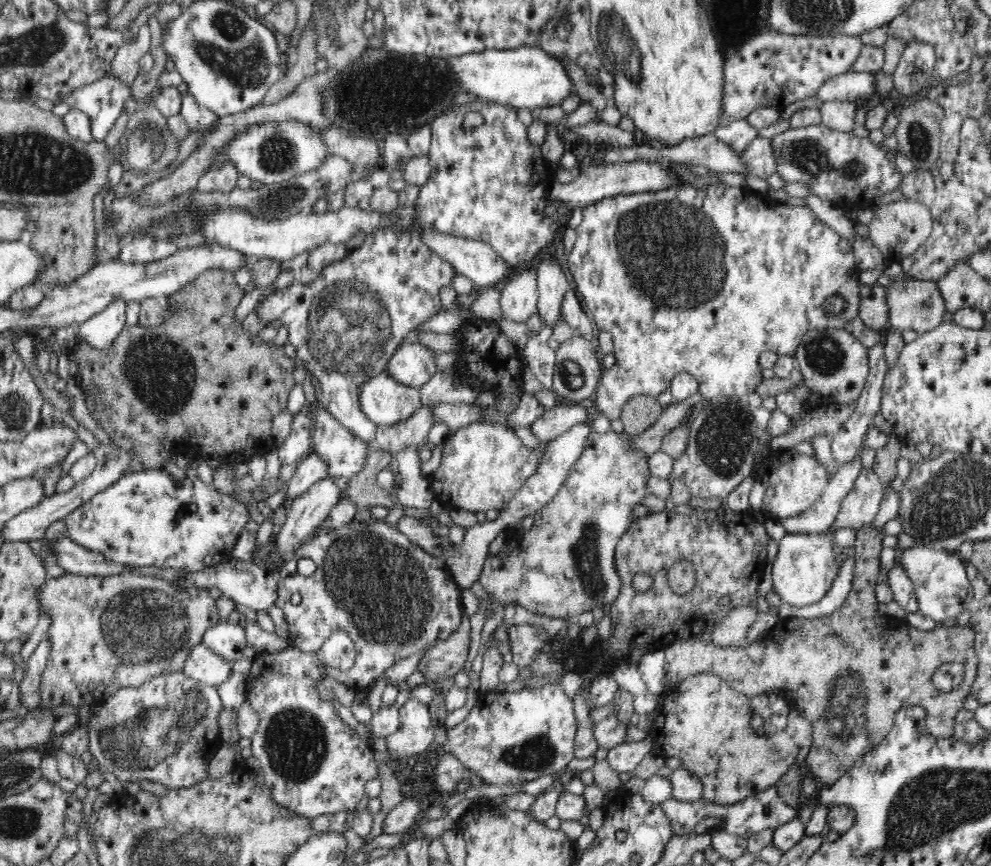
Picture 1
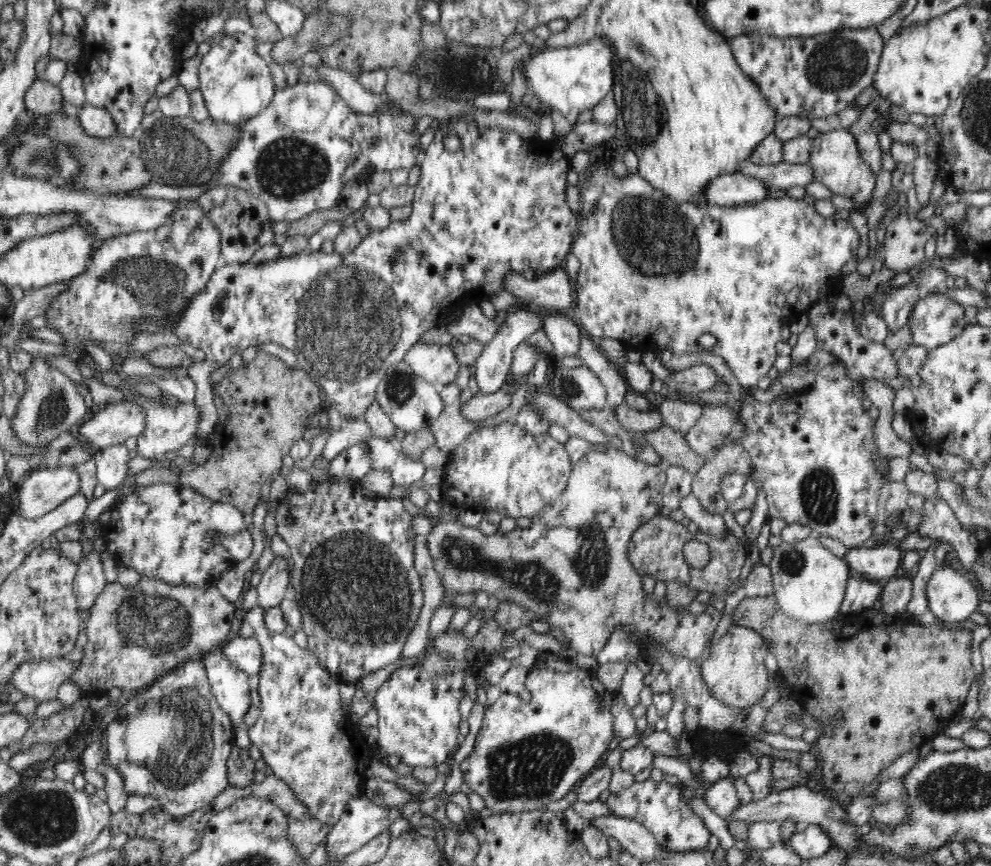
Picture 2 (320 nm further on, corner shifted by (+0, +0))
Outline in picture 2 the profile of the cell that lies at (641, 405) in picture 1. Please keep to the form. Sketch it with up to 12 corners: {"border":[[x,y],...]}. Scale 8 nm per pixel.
{"border":[[663,424],[641,433],[664,466],[692,476],[707,457],[688,447],[685,435]]}

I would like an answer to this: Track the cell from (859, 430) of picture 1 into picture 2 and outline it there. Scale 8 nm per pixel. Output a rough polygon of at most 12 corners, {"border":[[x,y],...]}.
{"border":[[916,283],[886,296],[879,312],[889,331],[909,322],[921,298]]}

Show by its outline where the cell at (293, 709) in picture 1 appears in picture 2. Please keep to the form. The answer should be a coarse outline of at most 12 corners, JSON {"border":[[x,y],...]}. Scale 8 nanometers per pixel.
{"border":[[244,612],[262,649],[248,729],[273,776],[334,826],[370,764],[340,681]]}

